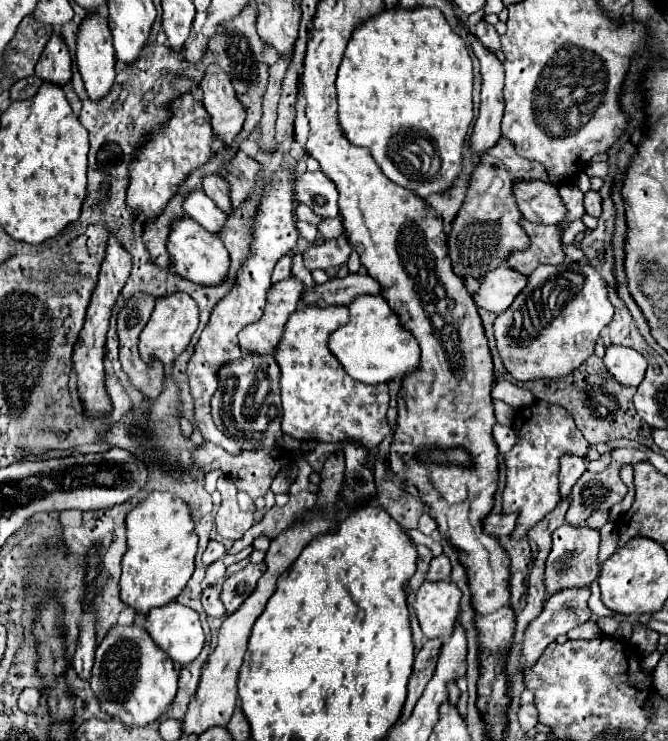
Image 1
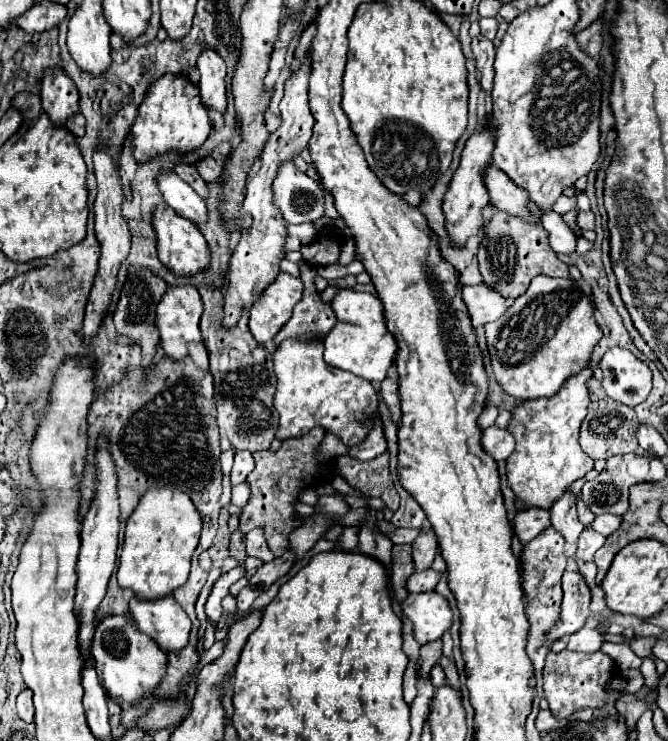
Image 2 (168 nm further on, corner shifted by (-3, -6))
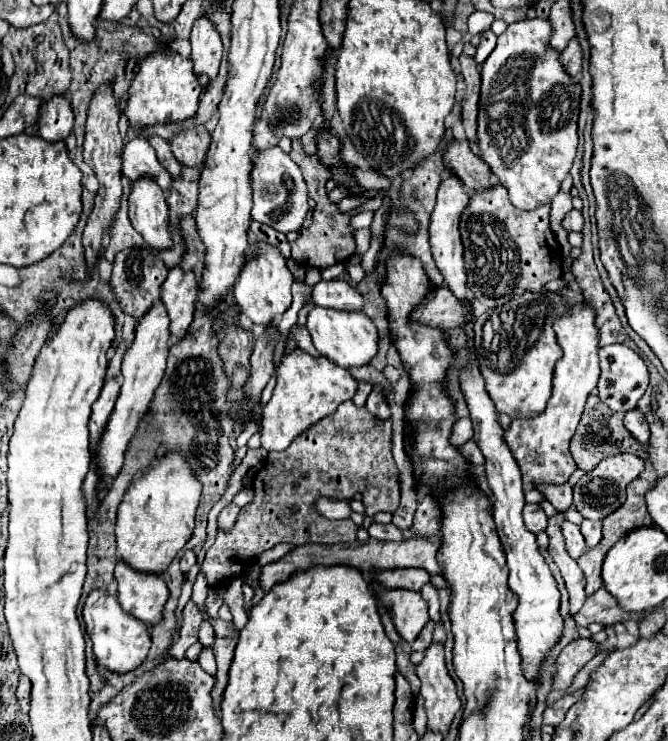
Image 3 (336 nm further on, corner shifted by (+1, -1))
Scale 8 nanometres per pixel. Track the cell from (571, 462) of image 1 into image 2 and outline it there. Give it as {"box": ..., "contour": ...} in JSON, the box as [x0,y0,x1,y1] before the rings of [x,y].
{"box":[550,493,584,545],"contour":[[[566,493],[550,507],[554,529],[570,545],[576,545],[578,535],[584,531],[584,525],[578,521],[578,515],[576,515],[576,499],[578,499],[578,495]]]}

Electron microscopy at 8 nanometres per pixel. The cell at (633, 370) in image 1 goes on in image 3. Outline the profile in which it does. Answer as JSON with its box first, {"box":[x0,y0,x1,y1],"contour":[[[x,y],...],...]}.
{"box":[598,344,648,412],"contour":[[[624,344],[604,346],[604,348],[600,348],[598,356],[600,356],[600,368],[602,368],[602,374],[598,380],[598,396],[612,410],[620,410],[620,412],[634,410],[636,402],[644,396],[646,386],[648,386],[648,368],[646,368],[644,360],[632,348],[624,346]]]}

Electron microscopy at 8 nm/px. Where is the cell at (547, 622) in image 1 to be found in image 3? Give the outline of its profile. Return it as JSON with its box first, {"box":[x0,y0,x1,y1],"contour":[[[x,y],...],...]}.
{"box":[546,514,586,616],"contour":[[[562,514],[548,518],[548,528],[546,528],[546,532],[550,536],[548,552],[562,572],[562,578],[566,582],[566,590],[570,594],[570,610],[572,610],[572,616],[576,616],[578,610],[584,606],[584,600],[586,600],[584,576],[582,576],[582,570],[578,568],[576,560],[570,558],[570,554],[564,548],[564,538],[560,534],[560,522],[562,520],[564,520]]]}

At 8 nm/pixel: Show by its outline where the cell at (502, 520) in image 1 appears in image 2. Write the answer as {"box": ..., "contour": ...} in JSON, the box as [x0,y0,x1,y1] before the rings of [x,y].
{"box":[514,507,550,543],"contour":[[[528,507],[526,511],[514,517],[514,535],[520,539],[520,543],[528,543],[548,527],[550,527],[550,511],[542,511],[538,507]]]}

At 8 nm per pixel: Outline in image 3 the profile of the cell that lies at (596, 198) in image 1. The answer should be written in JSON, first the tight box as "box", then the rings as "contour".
{"box":[562,210,584,232],"contour":[[[570,210],[570,212],[564,216],[562,226],[566,226],[566,230],[576,230],[576,232],[580,232],[582,226],[584,226],[582,212],[580,212],[580,210]]]}

